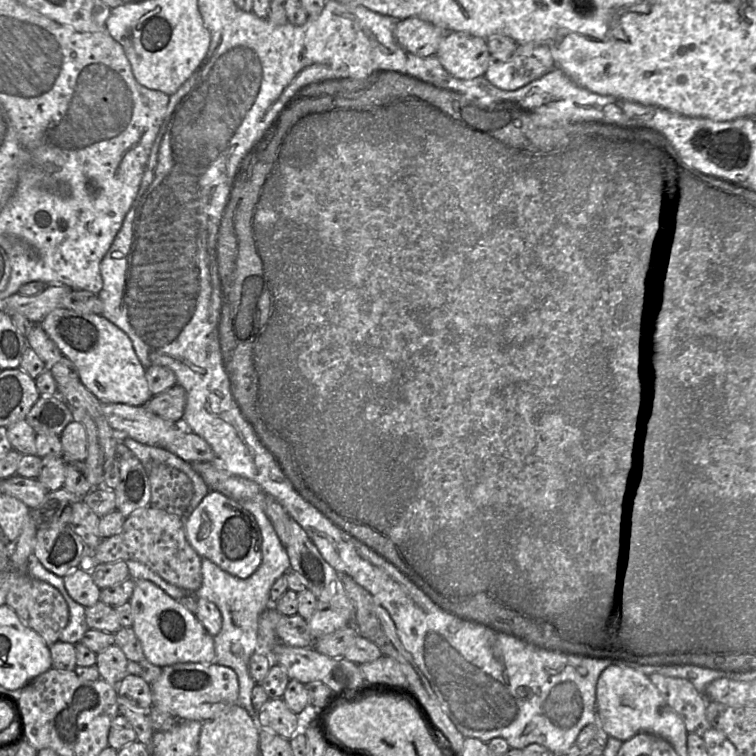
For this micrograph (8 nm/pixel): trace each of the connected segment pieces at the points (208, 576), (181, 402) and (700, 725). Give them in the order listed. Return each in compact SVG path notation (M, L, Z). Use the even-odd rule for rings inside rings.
M253 501L239 503L256 518L262 535L262 561L258 569L250 577L240 579L222 570L209 559L202 558L202 585L197 591L186 591L166 582L148 566L139 561L127 560L125 562L132 579L148 580L156 584L175 600L185 599L186 597L193 597L197 600L202 598L214 603L218 607L222 615L222 628L220 632L213 637L215 646L214 663L229 667L236 672L239 682L238 704L245 708L254 719L257 711L252 705L251 695L256 682L249 673L249 660L259 648L259 617L272 605L270 600L271 587L280 576L290 570L290 561L285 547L282 545L272 523L261 506ZM234 644L242 647L242 656L235 656L232 653L231 648Z
M176 384L165 392L153 396L144 407L170 423L183 425L186 392L183 387Z
M649 674L649 679L682 718L688 733L702 736L712 726L706 717L708 701L687 679Z

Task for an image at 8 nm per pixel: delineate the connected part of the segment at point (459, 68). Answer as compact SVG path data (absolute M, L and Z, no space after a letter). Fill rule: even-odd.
M447 32L435 56L451 76L462 80L484 76L491 59L485 39L462 32Z

